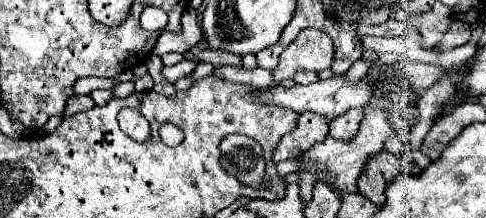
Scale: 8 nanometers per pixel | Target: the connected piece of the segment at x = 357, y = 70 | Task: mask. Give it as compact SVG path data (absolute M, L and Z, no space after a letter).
M361 58L351 70L349 70L349 74L345 74L345 78L349 80L349 82L353 82L353 84L357 84L359 80L363 80L365 78L365 72L367 72L367 62Z

